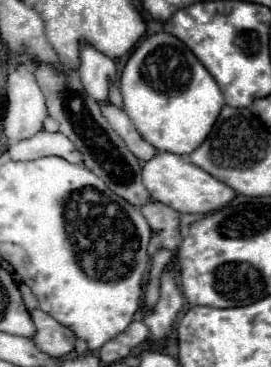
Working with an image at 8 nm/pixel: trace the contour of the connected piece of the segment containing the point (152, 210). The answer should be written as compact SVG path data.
M159 201L147 203L145 207L141 207L141 213L149 221L151 229L159 231L157 235L153 233L153 237L151 237L149 255L153 255L159 247L167 247L167 249L175 251L181 243L181 233L179 233L179 217L181 215Z

